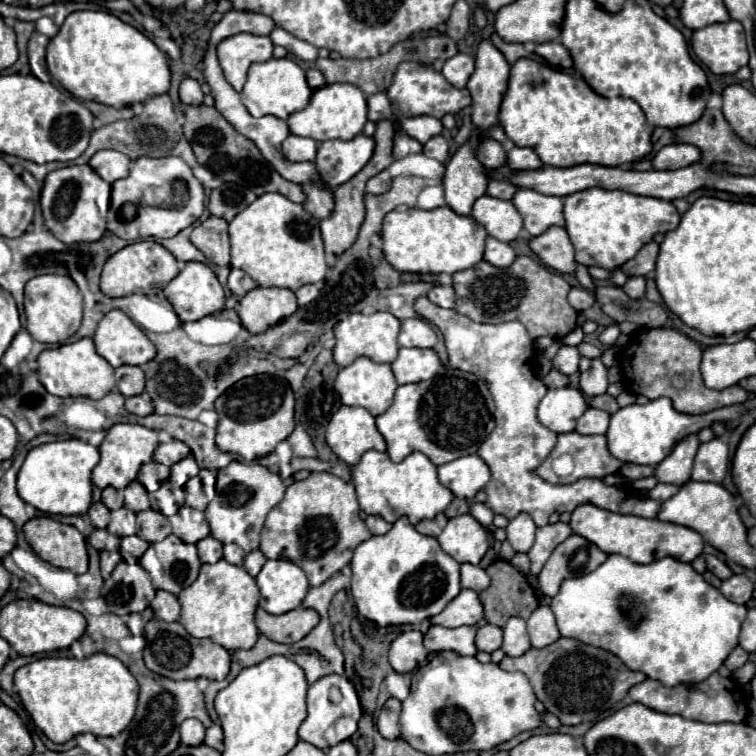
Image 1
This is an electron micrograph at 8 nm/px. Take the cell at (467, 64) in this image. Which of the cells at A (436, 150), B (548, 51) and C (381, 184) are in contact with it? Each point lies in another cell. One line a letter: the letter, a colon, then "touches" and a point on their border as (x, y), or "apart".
A: apart
B: apart
C: apart

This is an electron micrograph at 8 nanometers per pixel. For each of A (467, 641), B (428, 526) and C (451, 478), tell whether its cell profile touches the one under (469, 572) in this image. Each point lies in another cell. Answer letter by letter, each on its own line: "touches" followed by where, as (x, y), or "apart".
A: apart
B: apart
C: apart

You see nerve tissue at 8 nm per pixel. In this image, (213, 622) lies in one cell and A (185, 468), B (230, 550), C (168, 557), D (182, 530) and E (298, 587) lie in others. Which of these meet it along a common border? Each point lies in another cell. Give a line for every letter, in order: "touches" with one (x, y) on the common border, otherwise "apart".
A: apart
B: touches (231, 563)
C: touches (193, 581)
D: apart
E: touches (258, 591)

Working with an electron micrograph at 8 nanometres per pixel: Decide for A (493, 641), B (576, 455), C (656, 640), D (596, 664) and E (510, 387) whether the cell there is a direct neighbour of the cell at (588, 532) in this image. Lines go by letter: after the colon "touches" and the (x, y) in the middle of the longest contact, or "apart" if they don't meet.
A: apart
B: apart
C: touches (651, 561)
D: apart
E: touches (612, 511)

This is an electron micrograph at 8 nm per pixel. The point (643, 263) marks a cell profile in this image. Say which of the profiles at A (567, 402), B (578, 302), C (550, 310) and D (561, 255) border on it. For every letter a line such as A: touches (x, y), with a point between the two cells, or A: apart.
A: apart
B: apart
C: apart
D: apart

